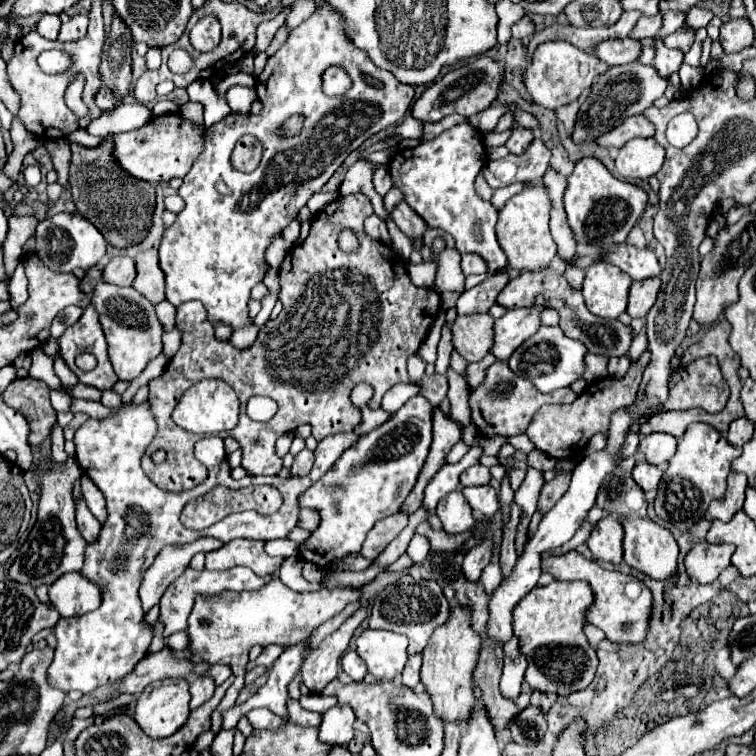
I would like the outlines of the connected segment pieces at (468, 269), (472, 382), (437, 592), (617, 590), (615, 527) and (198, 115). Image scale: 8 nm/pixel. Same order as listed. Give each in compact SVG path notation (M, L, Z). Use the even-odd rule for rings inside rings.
M463 254L461 268L463 268L463 274L465 274L465 276L471 276L471 274L485 274L485 272L487 272L485 260L483 260L481 256L477 256L477 254Z
M487 354L481 362L469 364L469 368L467 368L467 384L469 384L471 388L477 388L477 384L481 384L481 380L485 378L485 368L487 368L489 364L495 364L495 362L497 362L497 358L495 358L493 354Z
M403 576L399 582L389 584L381 594L377 594L369 618L369 628L405 634L409 638L409 654L419 654L427 646L433 630L445 624L447 616L449 616L449 602L435 580L417 582L413 576Z
M575 550L557 558L543 558L541 568L543 572L553 574L557 580L585 580L591 584L595 602L587 612L587 620L593 626L601 628L609 640L619 644L639 644L641 640L645 640L649 630L649 616L653 612L653 594L641 580L615 570L603 570L595 560L587 560Z
M605 516L591 532L587 546L593 552L595 560L619 564L623 560L621 556L621 536L623 528L621 522L613 516Z
M187 102L187 104L181 104L179 112L187 118L187 120L193 120L193 122L203 122L203 112L205 112L205 106L199 104L199 102Z

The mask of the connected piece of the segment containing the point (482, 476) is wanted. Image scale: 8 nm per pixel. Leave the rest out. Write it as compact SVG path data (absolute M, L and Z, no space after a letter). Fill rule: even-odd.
M475 464L461 474L461 486L483 486L489 484L489 480L491 480L489 468L485 468L483 464Z

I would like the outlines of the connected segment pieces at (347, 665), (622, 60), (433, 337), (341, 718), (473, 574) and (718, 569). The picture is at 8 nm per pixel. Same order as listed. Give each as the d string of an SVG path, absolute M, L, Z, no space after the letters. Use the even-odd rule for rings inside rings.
M345 652L345 656L341 658L341 666L343 666L343 670L345 670L353 680L357 680L357 682L361 682L361 680L365 678L365 674L367 674L367 666L365 666L365 662L359 658L357 652Z
M621 38L621 40L605 40L597 46L595 54L607 62L609 66L617 66L617 64L629 64L629 62L637 62L639 54L641 54L641 42L633 40L633 38Z
M446 310L437 315L426 339L416 352L419 358L421 358L421 360L425 360L427 364L434 363L437 358L437 346L441 338L442 327L445 324L445 317Z
M333 706L323 714L323 722L319 726L321 742L327 742L331 746L347 746L353 740L353 722L355 714L351 706Z
M483 540L481 544L477 544L475 548L471 548L463 560L463 572L465 576L469 576L469 580L477 582L483 568L491 562L491 552L493 552L493 542Z
M699 542L685 556L685 566L691 578L697 578L701 584L715 582L719 574L731 566L731 556L735 548L733 544L709 544Z

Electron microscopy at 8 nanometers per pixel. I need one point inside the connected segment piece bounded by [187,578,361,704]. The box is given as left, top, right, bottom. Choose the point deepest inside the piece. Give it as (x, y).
(222, 628)

